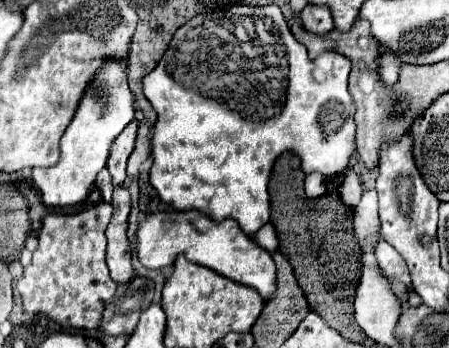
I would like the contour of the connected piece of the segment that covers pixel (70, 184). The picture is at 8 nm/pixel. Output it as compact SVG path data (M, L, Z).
M115 59L101 61L97 77L91 81L89 89L85 89L77 113L61 137L61 157L57 165L49 169L33 169L33 183L39 187L41 199L47 207L81 203L87 197L97 173L105 167L113 139L133 121L135 97L127 85L127 69L127 61L125 65Z

